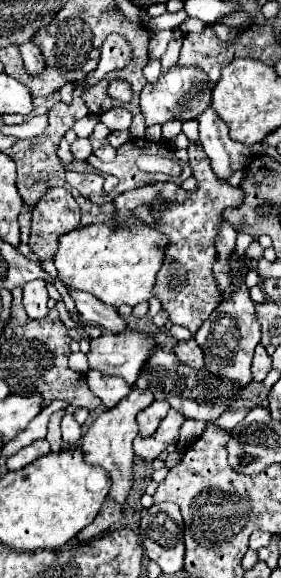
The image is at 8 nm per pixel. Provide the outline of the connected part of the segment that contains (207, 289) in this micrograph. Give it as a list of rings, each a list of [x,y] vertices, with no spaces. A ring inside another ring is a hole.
[[[189,143],[187,151],[189,151],[189,163],[193,167],[193,177],[199,181],[199,189],[195,193],[187,193],[175,183],[153,183],[139,189],[131,189],[115,199],[117,215],[113,219],[117,221],[137,215],[145,219],[145,223],[149,223],[153,229],[163,231],[169,237],[165,261],[157,275],[155,297],[159,297],[163,309],[169,311],[169,321],[173,325],[183,325],[191,333],[197,333],[199,327],[205,323],[205,319],[223,301],[211,273],[211,267],[217,259],[213,241],[221,225],[223,209],[241,207],[243,191],[239,187],[221,183],[213,175],[209,167],[209,157],[205,155],[199,143]]]

